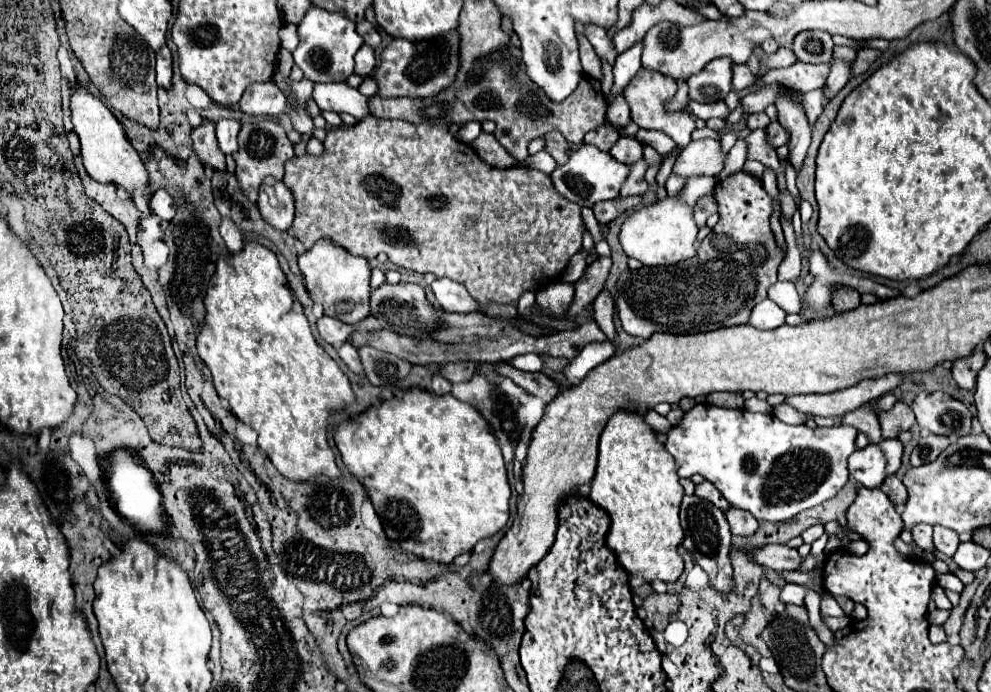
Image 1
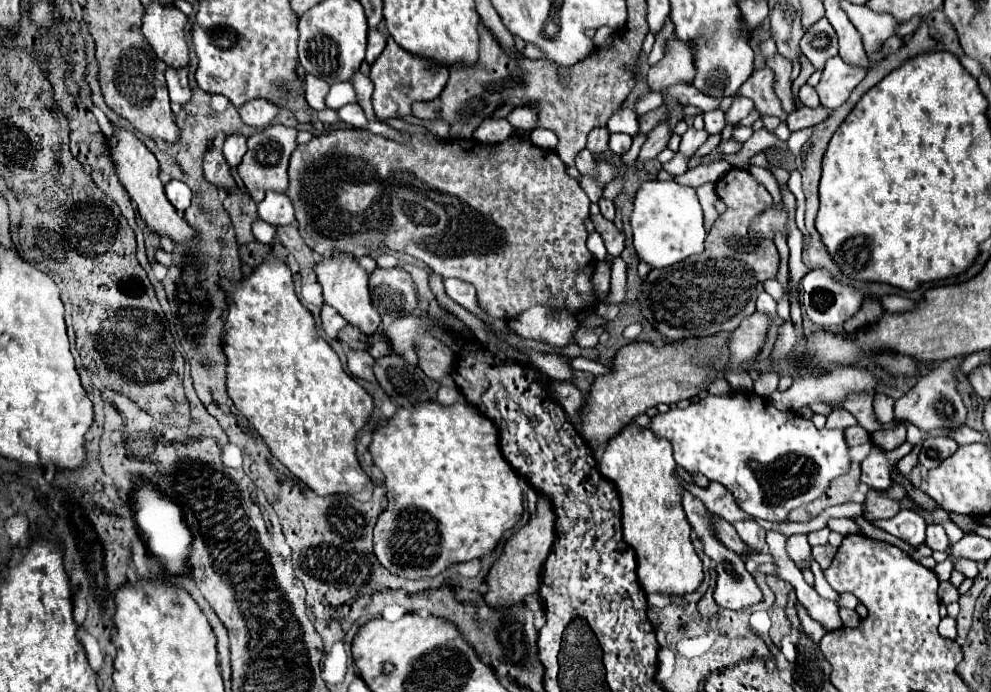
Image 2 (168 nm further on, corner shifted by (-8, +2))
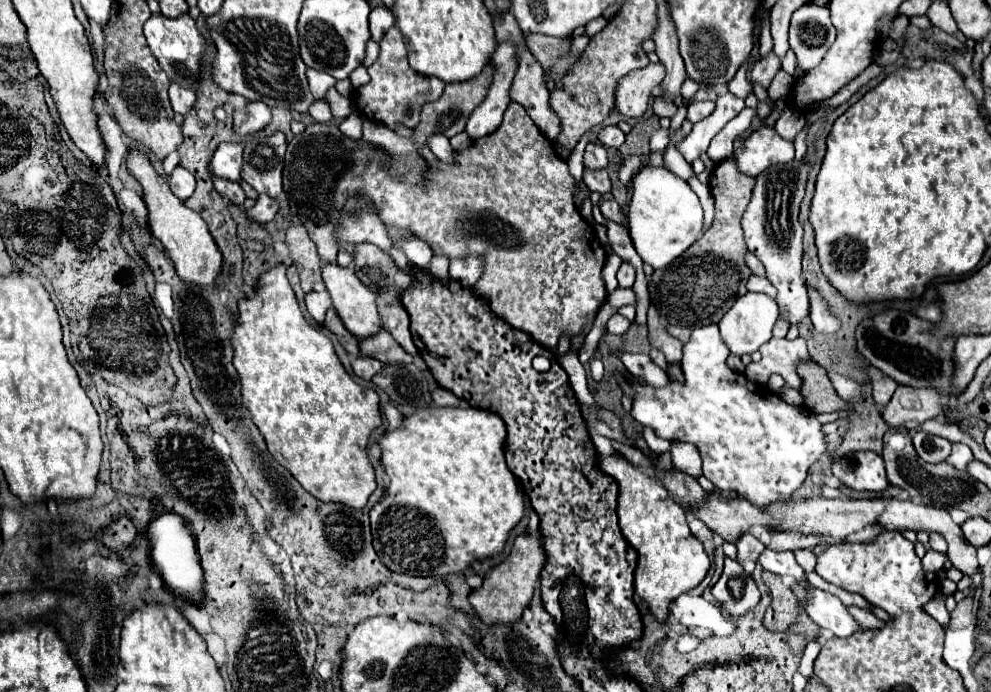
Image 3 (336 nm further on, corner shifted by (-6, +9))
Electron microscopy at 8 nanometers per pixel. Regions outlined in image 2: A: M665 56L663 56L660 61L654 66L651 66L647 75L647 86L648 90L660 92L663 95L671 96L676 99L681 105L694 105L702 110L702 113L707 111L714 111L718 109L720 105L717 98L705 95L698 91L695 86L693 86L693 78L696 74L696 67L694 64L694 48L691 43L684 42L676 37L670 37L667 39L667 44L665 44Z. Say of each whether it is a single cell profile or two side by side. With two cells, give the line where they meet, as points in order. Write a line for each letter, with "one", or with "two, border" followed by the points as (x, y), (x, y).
A: two, border (691, 84), (672, 84), (660, 92)

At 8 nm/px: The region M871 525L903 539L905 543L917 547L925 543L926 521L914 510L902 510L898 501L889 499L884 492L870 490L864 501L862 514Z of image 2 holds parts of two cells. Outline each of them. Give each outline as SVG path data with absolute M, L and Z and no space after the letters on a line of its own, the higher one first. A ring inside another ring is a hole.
M870 490L864 501L863 516L867 520L889 519L900 513L898 501L889 499L884 492Z
M900 510L894 517L889 519L870 520L871 525L883 529L887 533L903 539L905 543L917 547L925 543L926 521L922 515L914 510Z

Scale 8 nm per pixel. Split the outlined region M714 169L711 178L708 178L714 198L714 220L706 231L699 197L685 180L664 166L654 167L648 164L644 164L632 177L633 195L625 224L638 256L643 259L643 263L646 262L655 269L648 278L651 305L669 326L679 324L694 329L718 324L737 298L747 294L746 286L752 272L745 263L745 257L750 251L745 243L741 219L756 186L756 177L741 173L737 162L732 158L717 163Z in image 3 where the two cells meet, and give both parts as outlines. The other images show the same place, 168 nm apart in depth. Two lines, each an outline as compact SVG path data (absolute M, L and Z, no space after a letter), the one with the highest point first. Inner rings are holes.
M726 158L717 163L714 169L710 174L711 178L708 178L708 185L714 198L714 220L711 227L704 231L702 236L685 250L684 254L670 262L668 267L655 269L648 278L651 305L657 309L661 320L668 322L669 326L679 324L679 326L689 326L694 329L718 324L727 310L732 308L737 298L747 294L746 286L752 272L745 263L745 257L750 251L745 243L741 219L756 186L756 177L741 173L737 162L732 158Z
M644 164L632 181L633 195L625 221L631 241L643 263L654 269L665 269L704 233L704 212L699 197L685 180L664 166Z

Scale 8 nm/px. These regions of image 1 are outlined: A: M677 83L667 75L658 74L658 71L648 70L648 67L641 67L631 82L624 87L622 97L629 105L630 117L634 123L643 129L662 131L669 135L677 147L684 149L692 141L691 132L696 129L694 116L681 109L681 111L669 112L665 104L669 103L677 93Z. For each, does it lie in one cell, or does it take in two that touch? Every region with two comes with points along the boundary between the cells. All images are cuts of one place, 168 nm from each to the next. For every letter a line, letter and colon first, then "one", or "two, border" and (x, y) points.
A: one

